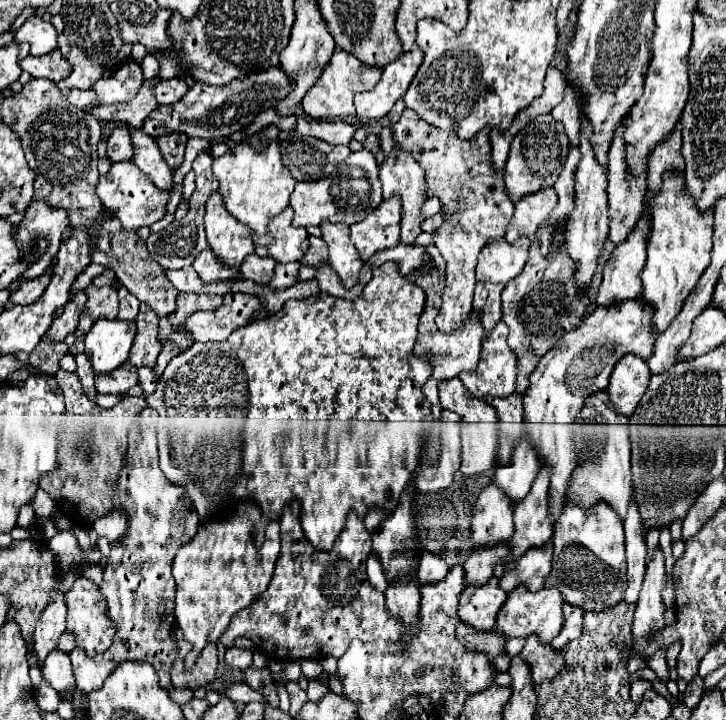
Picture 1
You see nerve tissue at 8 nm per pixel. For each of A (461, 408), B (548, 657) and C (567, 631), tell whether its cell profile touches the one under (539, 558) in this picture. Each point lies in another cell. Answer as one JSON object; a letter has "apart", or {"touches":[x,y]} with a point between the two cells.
{"A":"apart","B":"apart","C":"apart"}

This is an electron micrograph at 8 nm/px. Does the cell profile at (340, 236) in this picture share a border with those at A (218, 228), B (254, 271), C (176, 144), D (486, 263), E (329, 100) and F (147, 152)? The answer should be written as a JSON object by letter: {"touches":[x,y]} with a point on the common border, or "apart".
{"A":"apart","B":"apart","C":"apart","D":"apart","E":"apart","F":"apart"}

